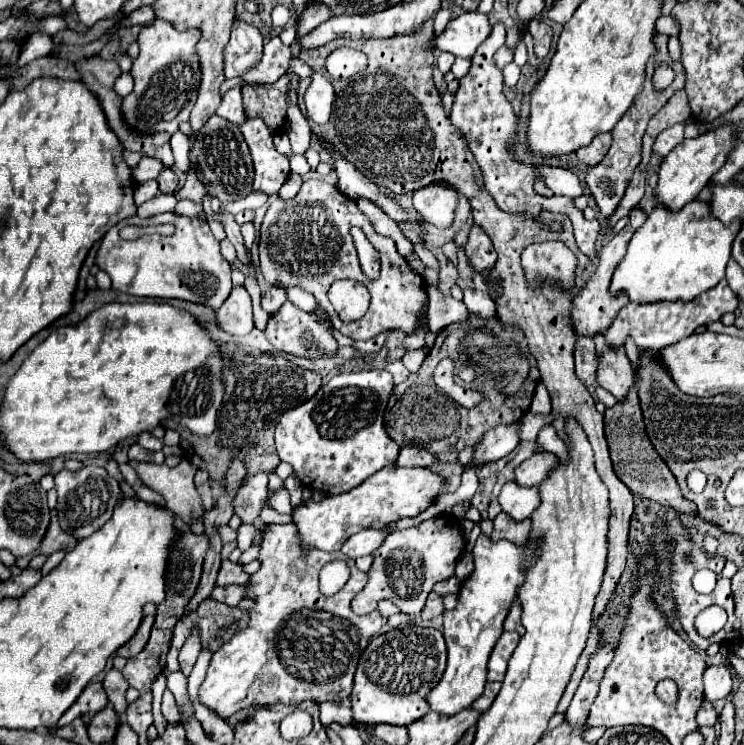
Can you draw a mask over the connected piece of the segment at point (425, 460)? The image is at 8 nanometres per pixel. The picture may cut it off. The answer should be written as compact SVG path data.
M406 446L402 448L400 456L398 456L398 466L422 466L422 468L428 468L436 462L434 456L428 456L428 450L422 450L422 448L416 448L416 446Z

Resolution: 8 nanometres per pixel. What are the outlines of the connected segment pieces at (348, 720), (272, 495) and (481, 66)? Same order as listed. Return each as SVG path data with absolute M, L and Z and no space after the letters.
M342 700L342 702L322 702L320 704L320 722L324 726L330 726L332 722L340 724L340 726L358 726L358 722L352 718L352 708L350 708L350 700Z
M286 488L278 490L278 492L272 492L268 490L268 496L266 496L266 502L264 502L268 508L274 508L276 512L280 514L290 514L292 512L292 506L290 506L290 494Z
M496 24L490 38L486 42L482 42L482 46L478 46L474 58L472 58L472 66L470 72L460 80L460 90L456 92L456 100L450 112L450 120L452 124L464 132L464 138L468 142L468 148L472 150L482 176L484 176L484 188L490 192L490 196L494 198L496 206L508 214L526 214L530 218L538 218L540 210L550 210L550 212L562 212L572 220L574 226L574 236L576 236L576 244L578 248L586 254L586 256L594 256L594 242L600 230L598 220L586 220L582 216L582 212L574 206L572 198L544 198L538 196L532 186L534 186L534 166L528 164L518 164L512 160L512 154L508 152L508 146L514 140L516 134L516 114L510 106L510 102L504 98L502 94L502 86L504 86L504 78L502 72L496 68L494 62L494 52L504 46L506 40L506 30L502 24Z

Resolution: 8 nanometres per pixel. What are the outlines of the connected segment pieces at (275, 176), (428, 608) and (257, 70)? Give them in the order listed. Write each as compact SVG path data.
M260 118L246 120L240 126L256 168L254 190L264 190L268 194L276 194L280 186L286 182L290 174L288 160L276 152L272 144L272 134L268 132L266 124Z
M430 592L428 600L426 600L426 606L424 606L424 610L422 610L422 618L424 618L424 620L432 620L432 618L440 616L442 610L444 610L444 606L442 606L442 596Z
M272 36L264 44L262 60L242 74L242 84L274 84L286 74L290 62L290 46L282 44L278 36Z

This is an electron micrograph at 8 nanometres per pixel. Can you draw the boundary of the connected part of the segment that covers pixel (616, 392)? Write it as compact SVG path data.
M602 334L594 338L598 350L598 386L608 390L618 402L624 402L632 382L634 370L624 350L606 350L606 342L602 342Z

